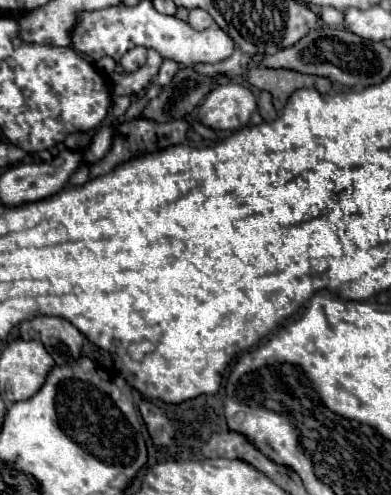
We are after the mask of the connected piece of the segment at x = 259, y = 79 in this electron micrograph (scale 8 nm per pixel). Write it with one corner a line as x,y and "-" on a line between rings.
256,67
248,73
248,83
264,89
272,95
272,103
276,111
282,111
288,97
302,87
312,87
320,93
330,91
330,81
326,77
316,77
316,75
302,75
296,71
286,71
286,69
262,69

